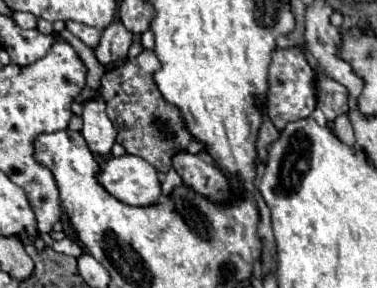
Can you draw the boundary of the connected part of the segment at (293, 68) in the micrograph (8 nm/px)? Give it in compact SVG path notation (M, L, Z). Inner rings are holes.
M291 45L285 49L277 47L273 51L273 57L269 63L269 91L267 91L269 111L267 111L267 115L279 131L283 131L285 125L291 121L311 117L311 113L317 105L317 93L315 93L313 81L315 81L315 71L309 65L301 47Z

